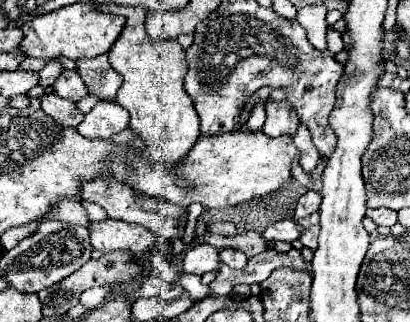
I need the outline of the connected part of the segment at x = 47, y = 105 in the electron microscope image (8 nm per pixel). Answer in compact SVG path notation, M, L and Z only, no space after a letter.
M43 95L41 109L53 117L63 127L77 127L83 121L83 113L75 107L75 103L59 97L59 95Z

